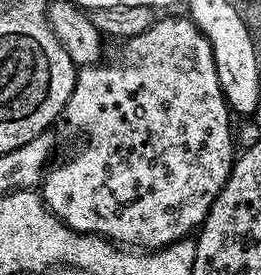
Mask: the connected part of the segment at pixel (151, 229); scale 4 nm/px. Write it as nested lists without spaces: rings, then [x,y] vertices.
[[[160,17],[141,36],[133,36],[122,43],[119,59],[108,66],[96,64],[84,66],[76,73],[75,87],[65,104],[61,115],[62,121],[75,134],[83,134],[83,147],[76,154],[68,156],[64,162],[56,161],[44,173],[41,183],[41,197],[50,210],[55,213],[64,224],[82,234],[97,234],[116,244],[127,248],[142,248],[144,251],[161,250],[164,246],[172,246],[175,242],[182,242],[188,236],[194,235],[206,220],[211,211],[213,200],[221,192],[231,175],[231,167],[235,165],[237,157],[237,142],[233,137],[232,115],[229,113],[227,101],[223,99],[221,84],[217,80],[217,64],[213,64],[213,52],[209,40],[191,22],[190,17],[163,18]]]

